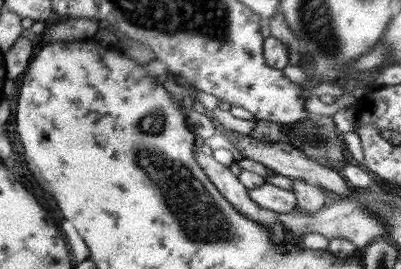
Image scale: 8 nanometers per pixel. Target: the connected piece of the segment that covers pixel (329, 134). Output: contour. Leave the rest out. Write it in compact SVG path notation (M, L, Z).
M308 114L304 121L283 126L289 129L289 133L287 133L288 143L292 143L294 147L308 154L312 161L316 161L316 163L320 163L328 167L328 169L333 169L342 174L342 167L347 163L344 157L346 144L342 138L342 133L337 130L337 125L330 115Z

